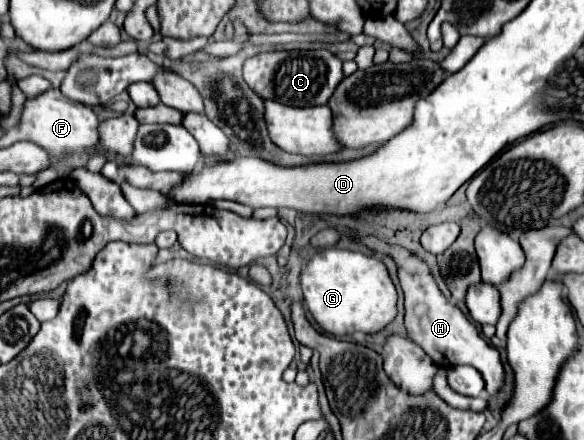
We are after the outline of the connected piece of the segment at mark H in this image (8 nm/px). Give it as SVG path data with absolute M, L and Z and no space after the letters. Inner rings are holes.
M365 235L365 237L357 237L357 243L393 257L397 271L399 271L399 283L405 295L405 329L407 335L413 343L417 343L439 367L451 367L451 365L471 365L475 367L481 377L485 379L485 387L489 391L489 395L497 393L499 387L503 385L505 379L505 371L501 365L501 357L499 351L495 347L491 347L477 331L477 327L461 313L459 307L451 305L439 291L429 267L425 261L421 261L417 255L413 255L409 249L401 247L401 245L389 245L377 237Z

